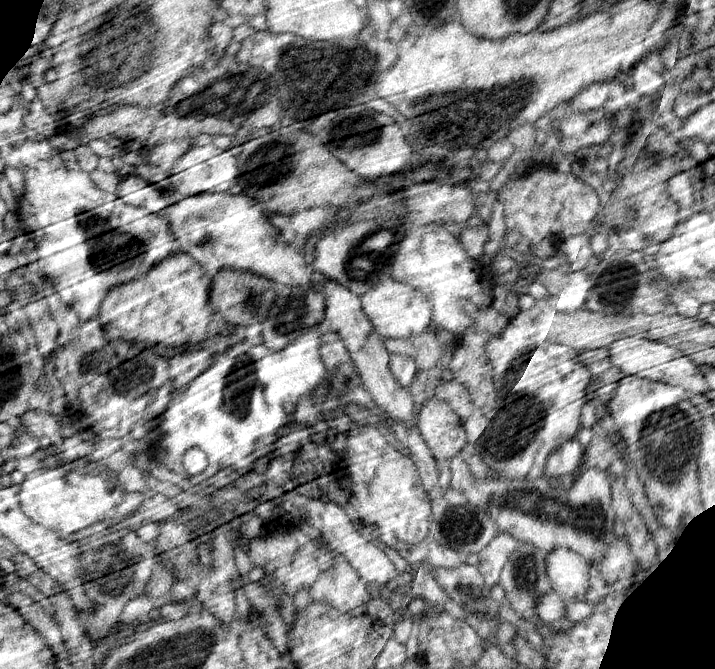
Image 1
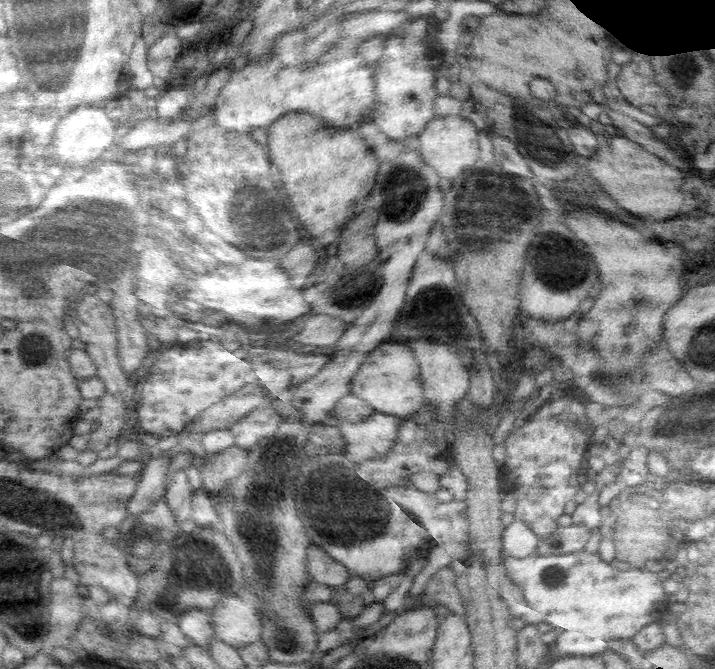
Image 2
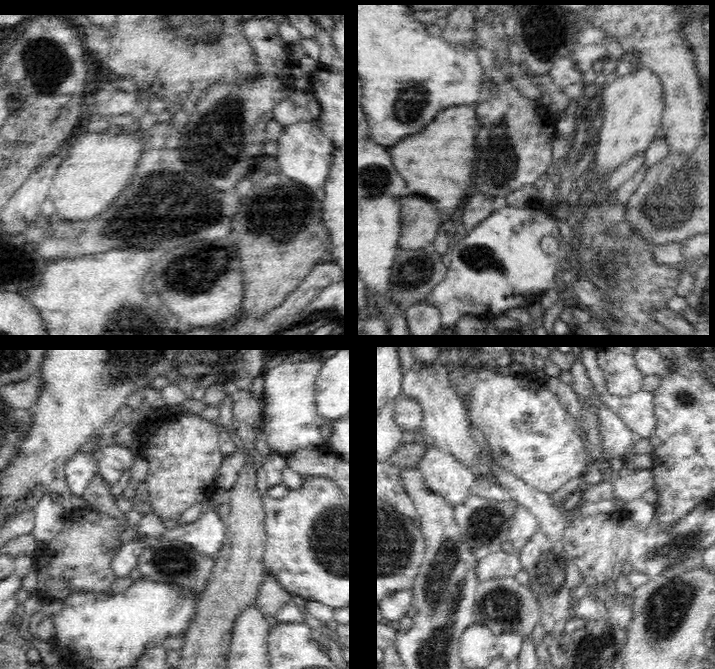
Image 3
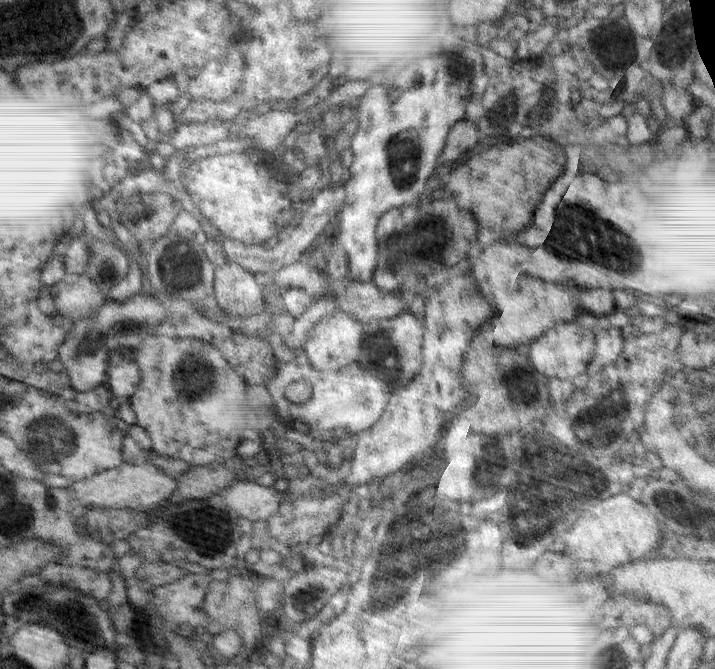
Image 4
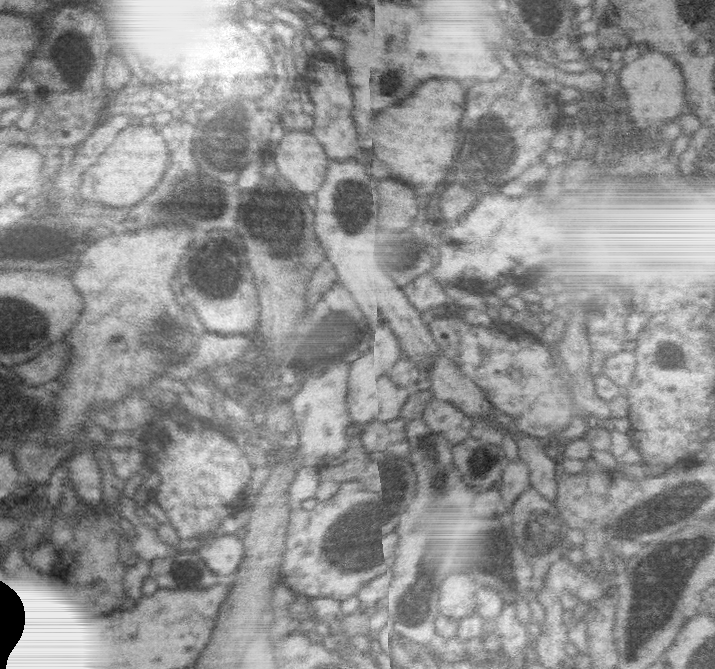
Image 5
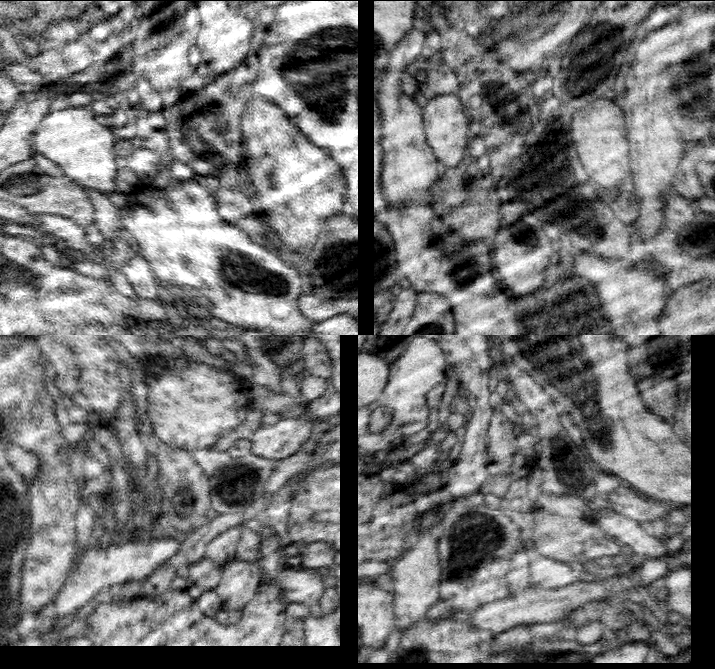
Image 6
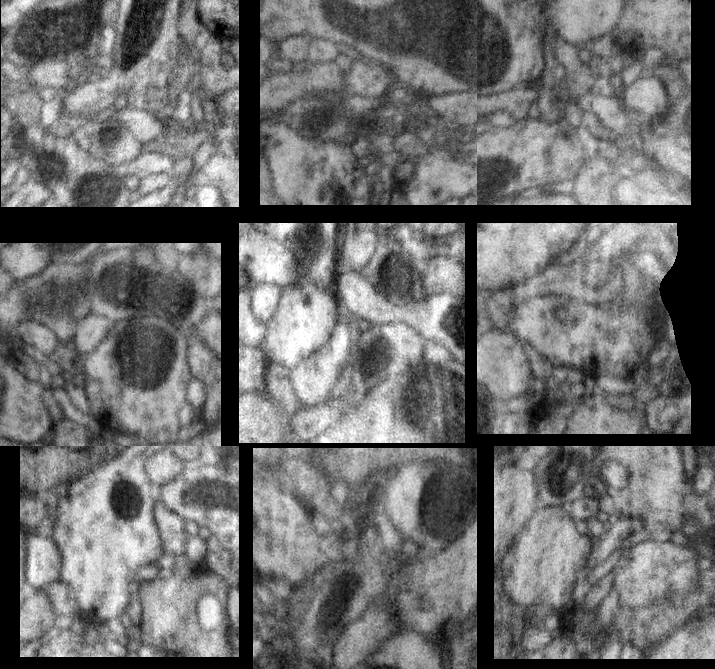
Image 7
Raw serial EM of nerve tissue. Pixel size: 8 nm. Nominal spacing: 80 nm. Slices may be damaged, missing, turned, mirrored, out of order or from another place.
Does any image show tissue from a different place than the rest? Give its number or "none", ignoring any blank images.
none

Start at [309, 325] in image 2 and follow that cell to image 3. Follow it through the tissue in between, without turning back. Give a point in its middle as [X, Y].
[423, 322]

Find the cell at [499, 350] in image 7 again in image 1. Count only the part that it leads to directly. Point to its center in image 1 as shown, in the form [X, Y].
[199, 172]

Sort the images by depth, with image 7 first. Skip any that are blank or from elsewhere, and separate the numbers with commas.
7, 2, 5, 3, 1, 4, 6

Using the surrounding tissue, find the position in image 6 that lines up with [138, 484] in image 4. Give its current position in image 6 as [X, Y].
[414, 581]

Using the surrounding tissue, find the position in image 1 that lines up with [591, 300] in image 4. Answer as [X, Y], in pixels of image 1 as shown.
[140, 196]

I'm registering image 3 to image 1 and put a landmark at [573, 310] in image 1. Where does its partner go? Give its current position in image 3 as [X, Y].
[222, 540]

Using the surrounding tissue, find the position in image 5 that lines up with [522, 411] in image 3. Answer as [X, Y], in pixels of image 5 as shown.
[512, 363]

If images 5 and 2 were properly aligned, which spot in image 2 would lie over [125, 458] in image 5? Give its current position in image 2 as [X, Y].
[599, 450]

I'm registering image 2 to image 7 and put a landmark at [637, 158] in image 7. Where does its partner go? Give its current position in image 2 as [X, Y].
[224, 66]

